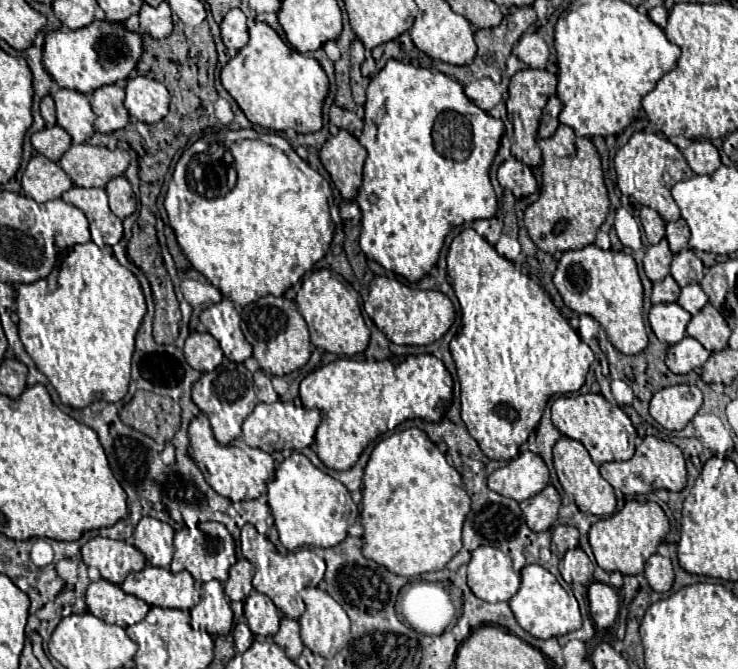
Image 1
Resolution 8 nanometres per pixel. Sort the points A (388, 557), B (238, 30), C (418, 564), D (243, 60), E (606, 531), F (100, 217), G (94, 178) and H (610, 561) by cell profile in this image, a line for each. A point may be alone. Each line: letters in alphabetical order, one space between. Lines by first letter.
A C
B
D
E H
F
G

